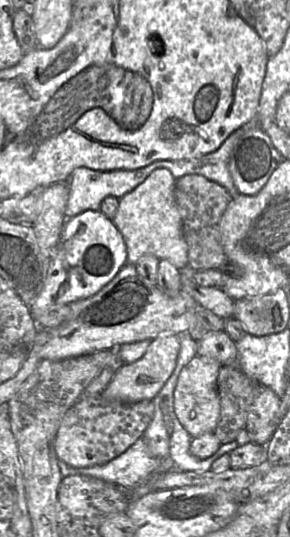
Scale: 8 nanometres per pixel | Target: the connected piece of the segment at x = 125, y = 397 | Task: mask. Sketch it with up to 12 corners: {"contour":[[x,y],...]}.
{"contour":[[176,334],[151,340],[101,393],[108,402],[152,400],[173,372]]}

